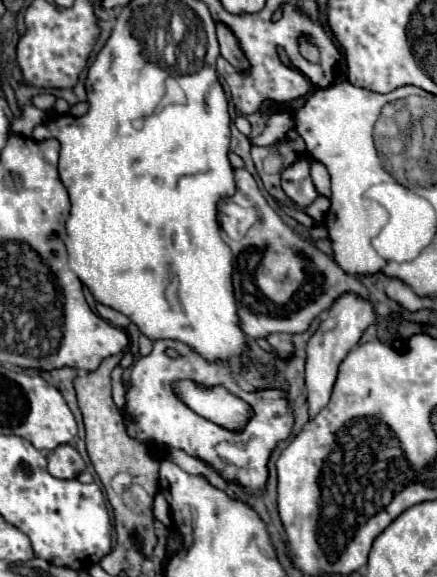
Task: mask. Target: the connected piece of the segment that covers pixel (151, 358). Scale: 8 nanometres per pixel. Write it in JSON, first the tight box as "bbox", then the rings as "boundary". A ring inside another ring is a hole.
{"bbox":[120,339,294,495],"boundary":[[[160,339],[154,341],[154,349],[150,355],[140,357],[132,367],[132,389],[126,391],[126,405],[120,409],[128,435],[138,439],[146,447],[154,447],[152,455],[156,459],[164,457],[166,447],[182,447],[188,455],[206,461],[210,467],[222,473],[226,481],[236,481],[242,489],[250,495],[264,493],[268,483],[268,461],[276,445],[290,437],[294,425],[294,405],[288,399],[286,389],[268,387],[258,391],[244,391],[238,385],[238,377],[242,375],[244,365],[236,359],[226,361],[208,361],[200,357],[192,347],[184,345],[182,341]],[[172,347],[178,349],[182,355],[180,359],[170,359],[164,351]],[[176,381],[194,381],[200,387],[214,387],[224,385],[232,395],[244,399],[250,405],[250,419],[240,431],[224,429],[188,409],[180,397],[176,397],[172,385]]]}

